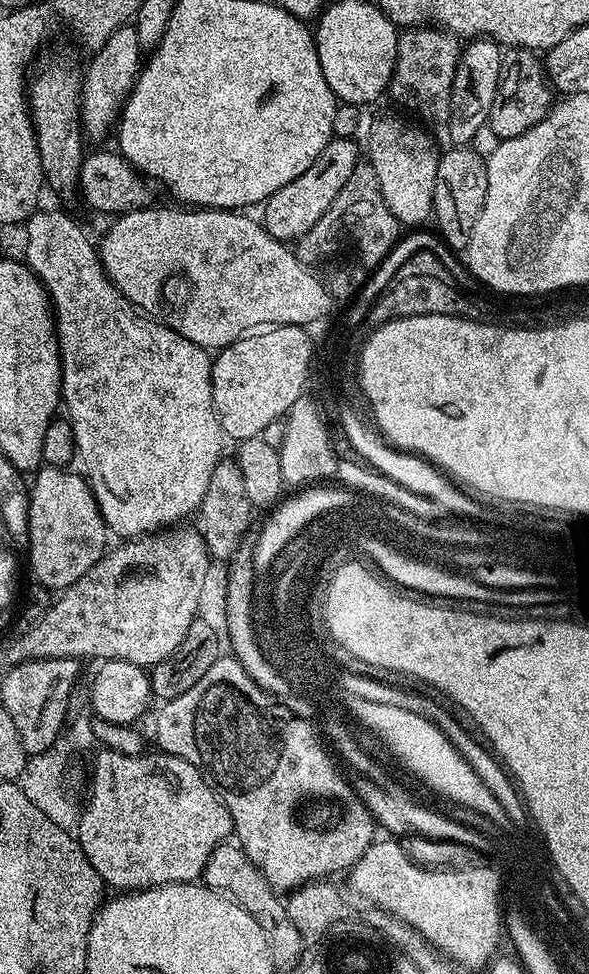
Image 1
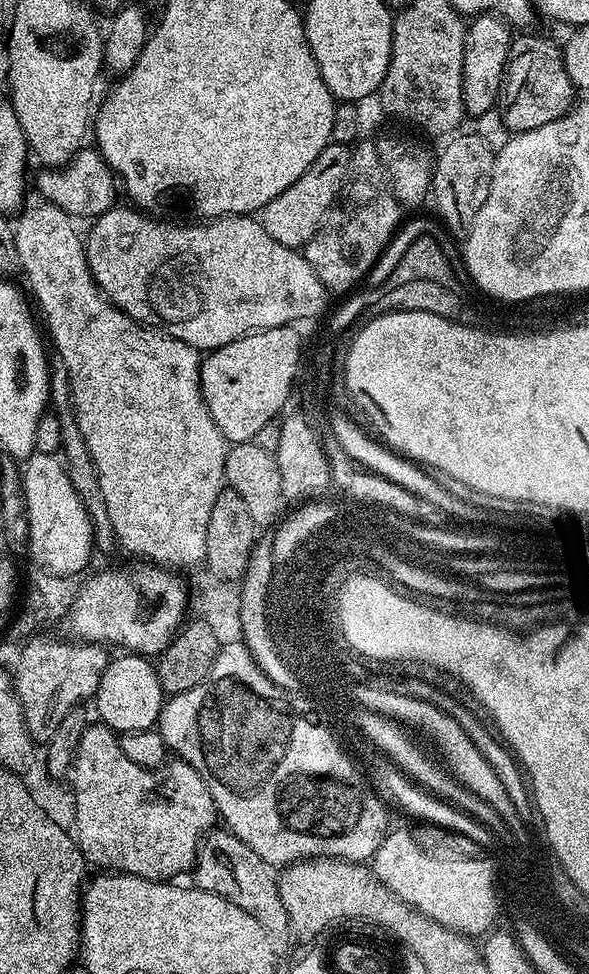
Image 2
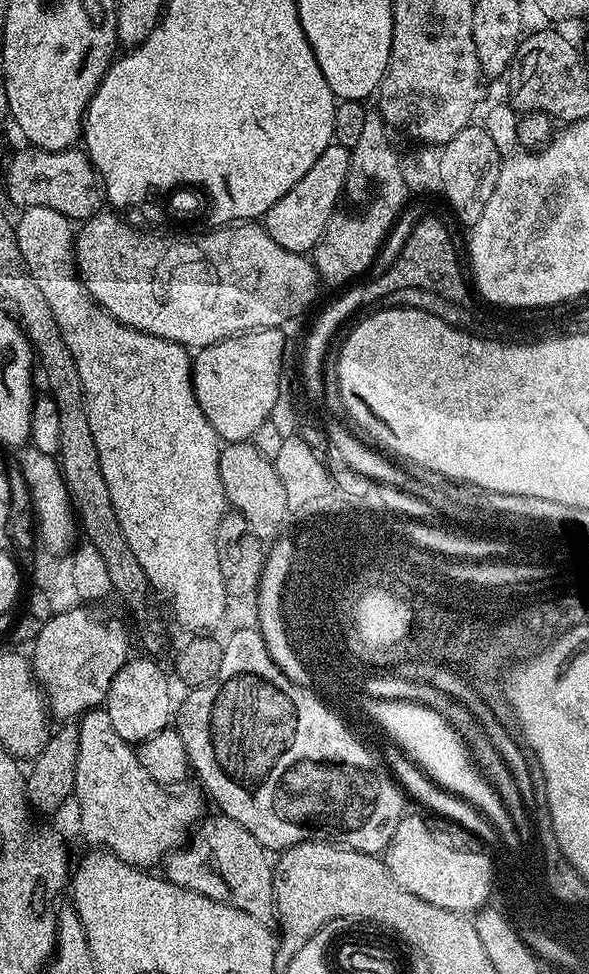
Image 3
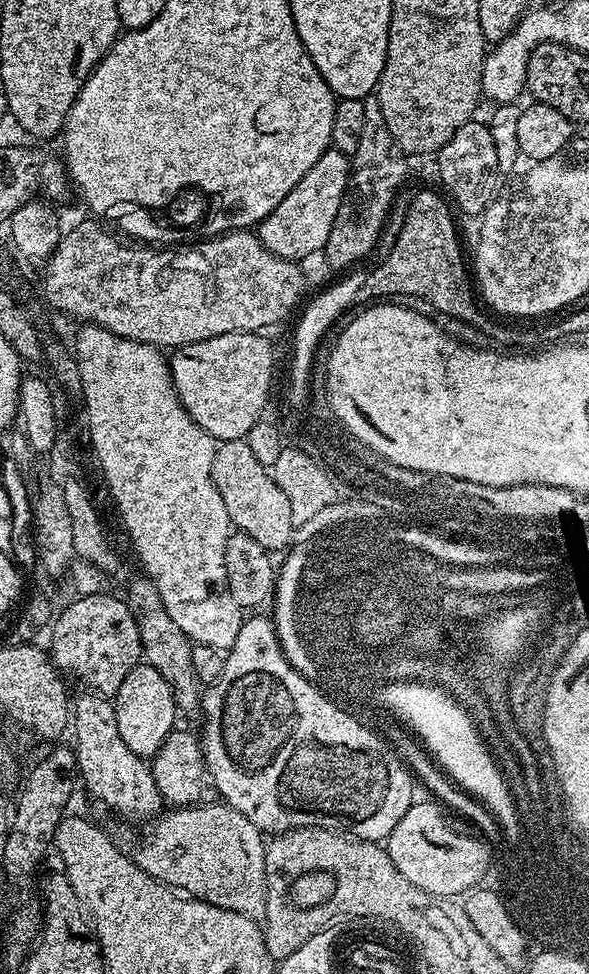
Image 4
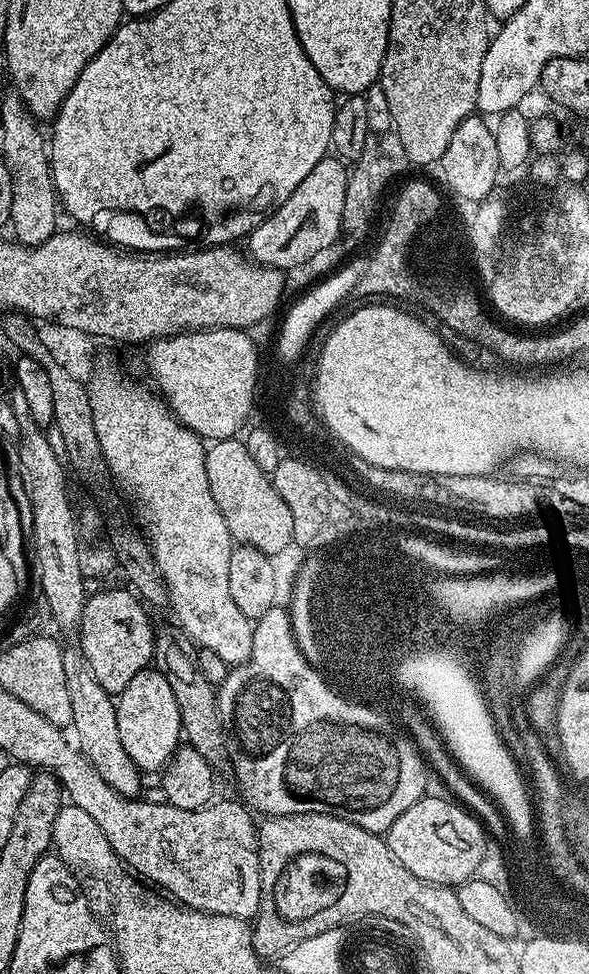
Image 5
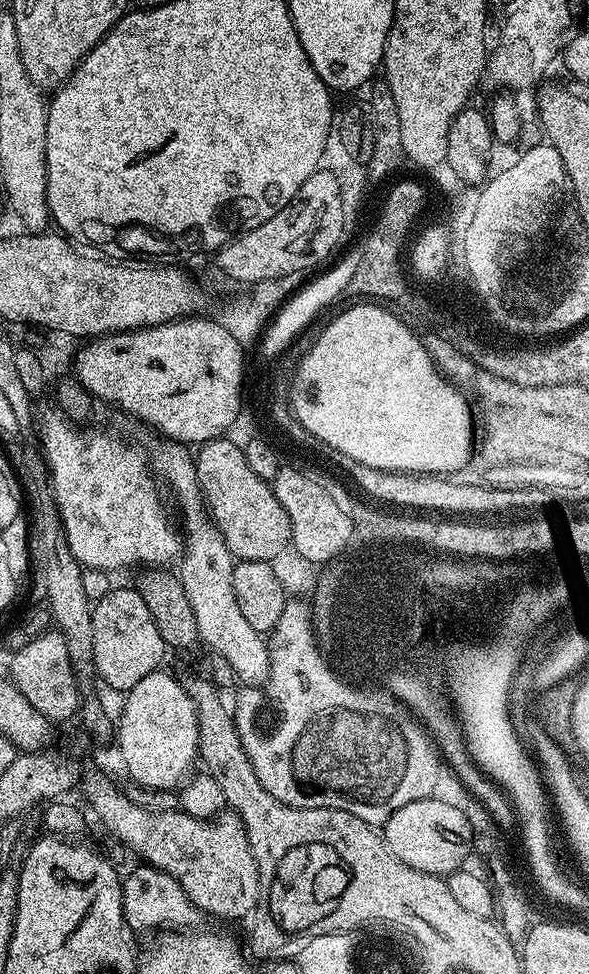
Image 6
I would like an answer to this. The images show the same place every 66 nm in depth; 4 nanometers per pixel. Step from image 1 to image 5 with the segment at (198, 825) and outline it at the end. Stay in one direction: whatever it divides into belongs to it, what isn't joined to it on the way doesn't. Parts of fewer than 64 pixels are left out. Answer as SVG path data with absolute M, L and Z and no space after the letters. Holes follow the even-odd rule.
M65 643L63 649L62 666L66 670L66 687L70 689L70 706L74 710L70 728L71 731L76 731L74 740L80 753L92 763L98 774L102 774L102 778L106 778L106 782L120 796L139 797L142 773L130 758L130 754L126 754L126 746L122 746L122 737L118 735L116 700L106 690L102 690L102 682L94 678L92 664L89 663L79 643Z

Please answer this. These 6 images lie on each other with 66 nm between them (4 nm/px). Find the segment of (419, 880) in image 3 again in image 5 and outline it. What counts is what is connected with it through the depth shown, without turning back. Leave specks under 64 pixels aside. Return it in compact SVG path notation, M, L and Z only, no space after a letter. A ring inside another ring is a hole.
M426 794L406 814L398 818L387 830L386 839L394 858L414 874L431 884L441 884L444 888L455 889L477 875L476 867L484 860L483 824L468 808L455 799Z

